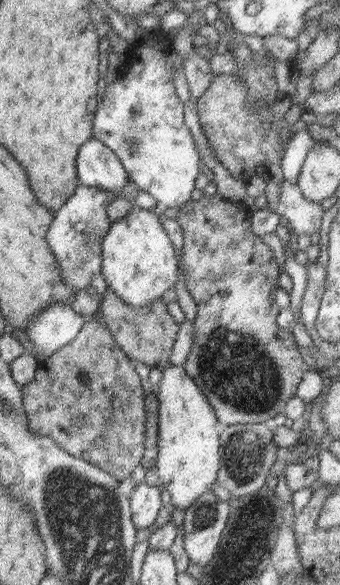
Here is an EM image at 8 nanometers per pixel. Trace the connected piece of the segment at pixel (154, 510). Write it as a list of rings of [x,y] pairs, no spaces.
[[[145,482],[137,484],[130,492],[131,517],[137,531],[155,524],[163,505],[160,492],[160,486],[149,486]]]

